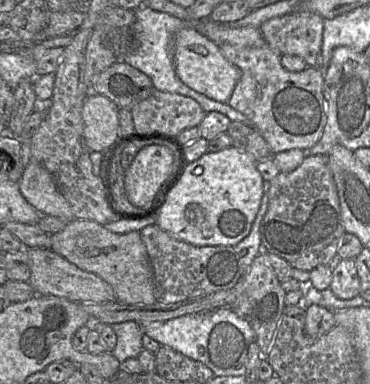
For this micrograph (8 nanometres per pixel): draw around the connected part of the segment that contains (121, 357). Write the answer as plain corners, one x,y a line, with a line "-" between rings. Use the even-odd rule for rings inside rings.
134,321
111,325
116,334
116,346
110,352
120,363
128,358
138,358
142,346
142,328

